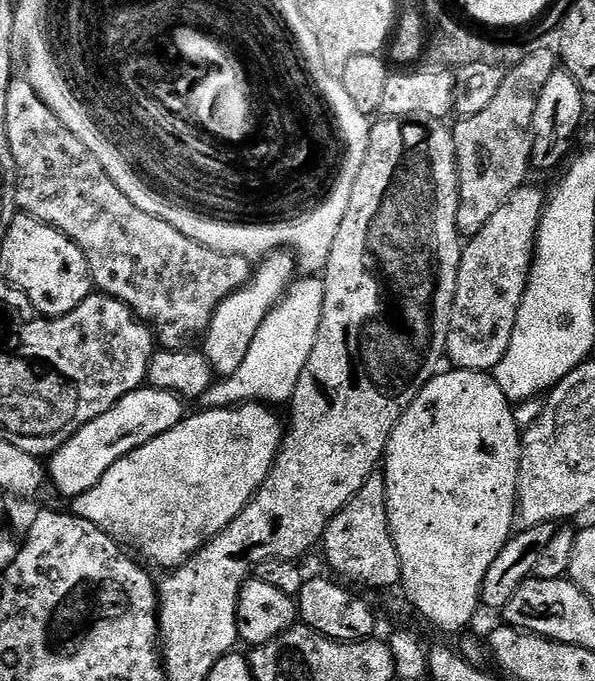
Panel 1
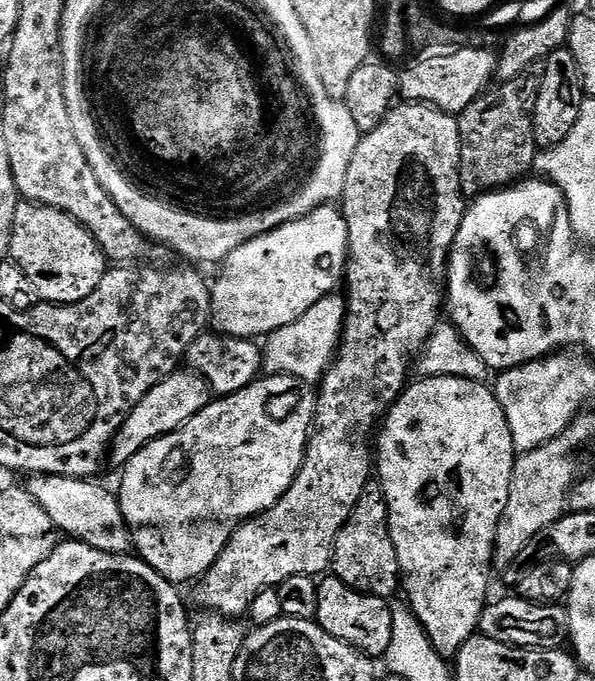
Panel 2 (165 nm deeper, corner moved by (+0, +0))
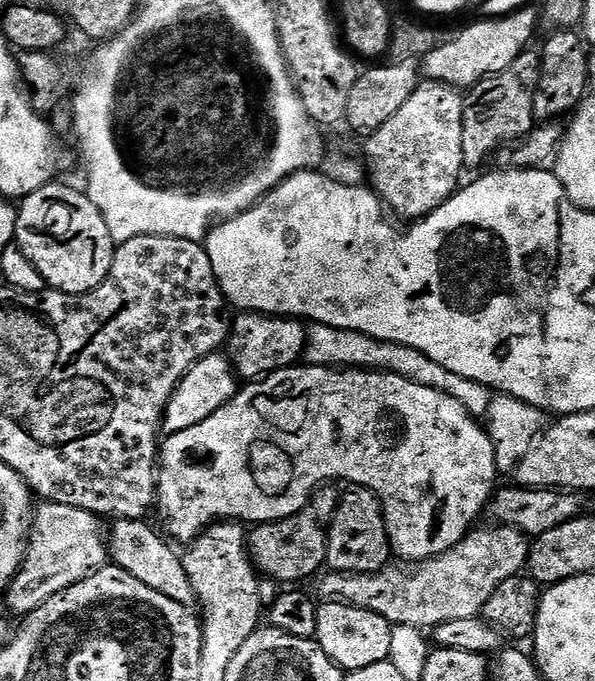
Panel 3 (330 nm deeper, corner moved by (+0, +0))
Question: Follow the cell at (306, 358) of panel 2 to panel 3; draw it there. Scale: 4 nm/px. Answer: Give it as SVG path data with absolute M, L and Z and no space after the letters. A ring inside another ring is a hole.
M312 324L308 328L308 344L304 347L303 359L317 368L366 368L378 372L393 372L410 382L418 382L422 386L430 386L434 390L442 390L442 394L450 394L450 398L458 398L462 406L471 416L487 417L494 397L492 389L482 386L482 382L474 382L470 378L462 378L446 370L446 366L438 366L434 358L422 354L410 346L394 342L375 340L362 332L351 332L325 324Z

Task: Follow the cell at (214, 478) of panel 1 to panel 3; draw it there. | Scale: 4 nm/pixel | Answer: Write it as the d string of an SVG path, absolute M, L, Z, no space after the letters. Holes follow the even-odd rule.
M293 366L291 368L283 368L277 372L271 372L265 376L263 380L248 382L237 391L236 396L230 402L226 402L226 406L222 406L218 410L214 410L214 414L210 414L210 418L206 418L206 422L202 422L198 426L190 426L190 430L182 430L174 432L163 437L162 443L158 448L158 471L156 473L156 504L160 512L164 515L164 524L168 527L167 535L173 541L184 540L183 542L191 542L196 540L202 533L211 526L211 524L220 522L243 522L248 526L257 524L268 524L272 520L281 520L282 518L290 518L294 514L298 514L298 510L302 510L315 494L316 489L321 487L325 482L340 482L336 480L349 480L347 483L352 486L361 488L369 488L372 493L380 499L380 505L384 508L384 521L386 522L386 530L388 531L388 542L393 553L396 552L401 556L401 561L415 562L418 560L431 560L434 556L441 556L446 550L450 550L454 546L458 546L458 542L462 542L469 532L473 531L474 525L483 517L484 509L487 508L489 500L492 499L493 492L498 487L498 471L496 467L495 448L492 440L488 435L485 425L481 423L475 416L471 416L466 410L466 406L462 406L462 402L458 402L458 398L450 398L450 394L442 394L442 390L434 390L430 386L422 386L418 382L410 382L406 378L402 378L393 372L378 372L366 368L317 368L315 366Z

